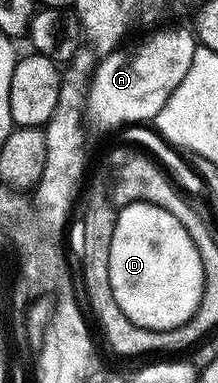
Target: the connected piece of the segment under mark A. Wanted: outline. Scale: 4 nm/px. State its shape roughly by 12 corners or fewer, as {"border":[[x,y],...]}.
{"border":[[164,27],[98,62],[87,115],[156,120],[191,69],[190,28]]}

